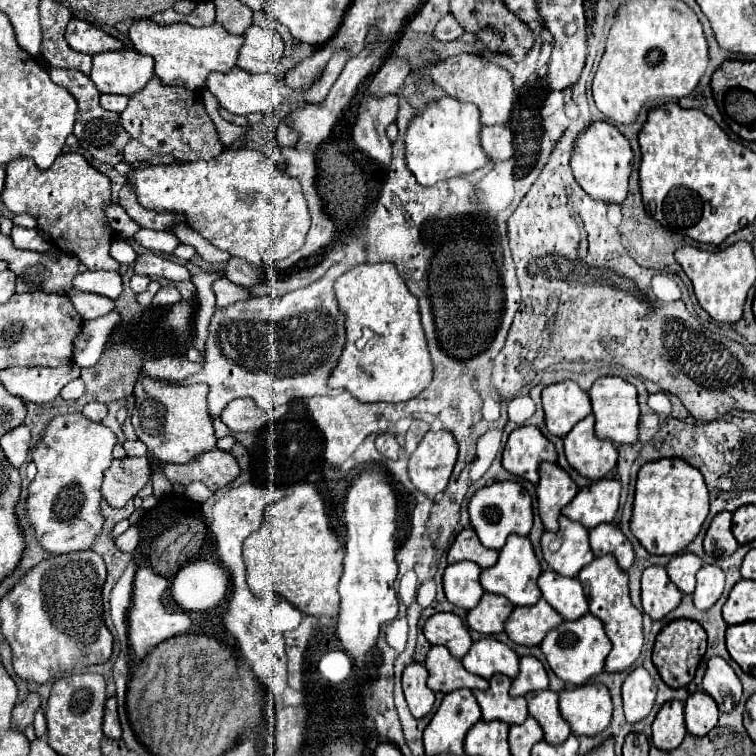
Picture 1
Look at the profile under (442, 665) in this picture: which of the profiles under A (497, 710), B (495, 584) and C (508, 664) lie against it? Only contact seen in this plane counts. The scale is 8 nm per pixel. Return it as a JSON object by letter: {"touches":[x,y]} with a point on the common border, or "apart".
{"A":{"touches":[482,689]},"B":"apart","C":{"touches":[472,672]}}

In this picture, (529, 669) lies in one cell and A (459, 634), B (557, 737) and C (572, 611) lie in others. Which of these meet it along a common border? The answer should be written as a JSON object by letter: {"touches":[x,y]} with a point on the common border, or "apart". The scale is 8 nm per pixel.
{"A":"apart","B":{"touches":[536,690]},"C":"apart"}

